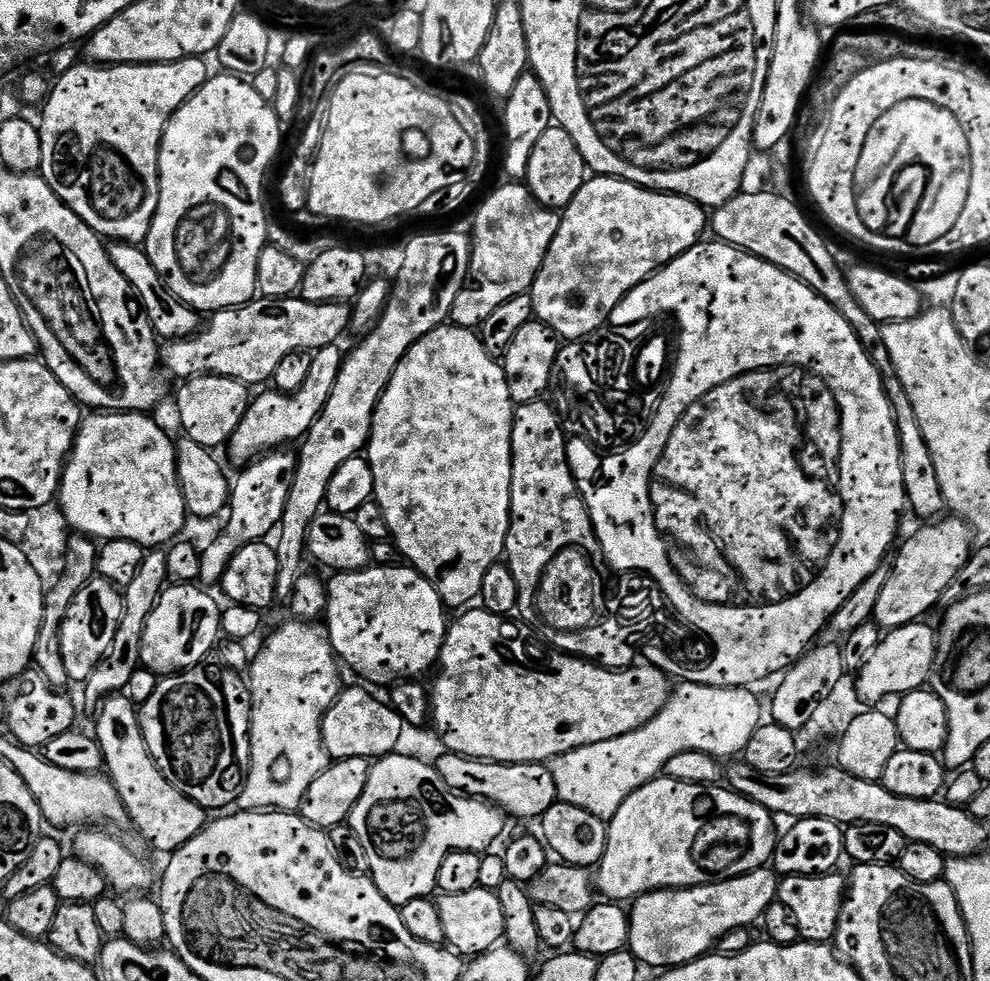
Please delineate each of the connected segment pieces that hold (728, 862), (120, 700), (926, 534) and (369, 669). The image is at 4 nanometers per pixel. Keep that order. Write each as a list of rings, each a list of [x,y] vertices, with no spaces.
[[[666,775],[650,781],[646,786],[642,786],[626,802],[622,802],[622,810],[614,814],[608,829],[608,845],[604,851],[604,856],[600,859],[598,867],[594,872],[594,884],[601,897],[612,902],[632,902],[638,896],[648,892],[662,891],[664,889],[679,889],[701,887],[704,884],[713,884],[716,881],[733,879],[735,876],[746,875],[750,871],[765,867],[773,859],[773,852],[776,849],[778,830],[772,825],[774,821],[773,813],[768,812],[762,805],[753,800],[748,800],[745,796],[740,796],[727,786],[717,786],[715,784],[691,784],[675,780]]]
[[[124,694],[109,696],[95,716],[94,735],[102,750],[106,775],[118,790],[118,798],[122,798],[130,824],[156,852],[171,854],[186,846],[186,842],[190,842],[190,838],[197,836],[210,822],[209,809],[186,798],[186,794],[182,794],[182,790],[178,790],[178,786],[170,783],[166,774],[158,770],[142,734],[137,705]]]
[[[940,518],[935,522],[925,523],[904,545],[899,545],[891,561],[892,573],[886,578],[886,586],[878,598],[874,617],[881,629],[891,630],[907,624],[923,621],[932,607],[940,604],[942,594],[950,582],[966,566],[969,556],[974,551],[974,533],[959,518]]]
[[[369,566],[358,570],[357,572],[337,572],[331,579],[327,581],[328,586],[328,610],[326,613],[326,631],[328,634],[328,641],[332,644],[332,651],[336,653],[337,661],[345,669],[348,668],[352,672],[357,672],[364,681],[369,685],[372,684],[385,684],[391,686],[397,682],[408,682],[413,678],[424,678],[428,671],[431,673],[433,669],[440,663],[440,651],[444,645],[444,639],[448,633],[448,626],[450,623],[449,613],[446,611],[444,599],[438,594],[438,590],[434,590],[432,583],[411,566],[403,566],[404,568],[376,568],[377,566]]]

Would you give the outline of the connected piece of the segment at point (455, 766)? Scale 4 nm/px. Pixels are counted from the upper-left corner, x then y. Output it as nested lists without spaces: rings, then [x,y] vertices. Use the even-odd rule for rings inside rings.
[[[445,751],[443,755],[434,766],[446,786],[461,796],[486,800],[509,817],[517,816],[520,820],[536,822],[546,814],[546,810],[550,810],[550,806],[558,803],[554,774],[547,763],[499,764],[493,760],[471,760],[469,756],[460,756],[457,752]]]

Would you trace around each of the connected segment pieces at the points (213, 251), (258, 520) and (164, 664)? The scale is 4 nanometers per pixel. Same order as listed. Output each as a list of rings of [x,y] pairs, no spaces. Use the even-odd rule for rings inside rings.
[[[209,75],[208,81],[170,118],[170,122],[162,134],[158,210],[154,214],[154,222],[150,226],[150,234],[142,245],[144,251],[148,253],[154,270],[158,270],[158,274],[166,282],[168,289],[181,302],[196,309],[201,314],[215,314],[224,311],[225,308],[240,308],[242,305],[257,299],[258,258],[268,244],[268,225],[270,223],[268,212],[264,209],[264,175],[267,174],[272,159],[280,152],[280,131],[282,131],[282,125],[271,103],[258,95],[258,90],[254,90],[252,83],[243,76],[219,75]]]
[[[292,450],[267,453],[252,461],[241,471],[244,473],[237,480],[231,481],[230,503],[226,509],[228,525],[209,542],[208,549],[205,547],[200,553],[200,580],[205,585],[219,585],[220,579],[226,574],[226,566],[230,566],[234,554],[238,554],[242,546],[267,541],[279,529],[282,514],[286,510],[286,498],[290,498],[290,490],[294,486],[296,458],[297,453]]]
[[[172,584],[171,586],[165,587],[164,592],[162,593],[162,595],[160,595],[160,597],[158,598],[158,602],[154,606],[154,610],[150,610],[150,618],[146,618],[146,630],[142,634],[142,658],[140,659],[140,663],[144,670],[153,672],[156,677],[163,678],[165,676],[174,676],[178,672],[185,672],[187,668],[194,668],[203,665],[205,661],[209,659],[209,657],[207,658],[207,656],[211,654],[212,647],[214,647],[213,652],[217,647],[216,639],[221,639],[222,636],[220,630],[220,614],[222,608],[221,605],[216,605],[216,600],[211,596],[210,593],[203,592],[203,590],[208,591],[203,587],[197,586],[196,584]]]

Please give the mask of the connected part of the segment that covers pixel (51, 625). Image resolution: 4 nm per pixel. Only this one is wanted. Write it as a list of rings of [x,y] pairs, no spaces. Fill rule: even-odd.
[[[79,534],[69,535],[68,549],[64,555],[64,571],[56,579],[56,583],[51,585],[44,593],[44,609],[42,610],[42,626],[38,630],[38,642],[34,642],[34,654],[32,662],[35,671],[50,682],[50,686],[57,690],[64,690],[69,687],[70,681],[66,674],[66,666],[62,662],[62,622],[66,618],[66,610],[70,610],[70,602],[96,576],[96,554],[98,548],[89,537]],[[67,686],[67,687],[66,687]]]

